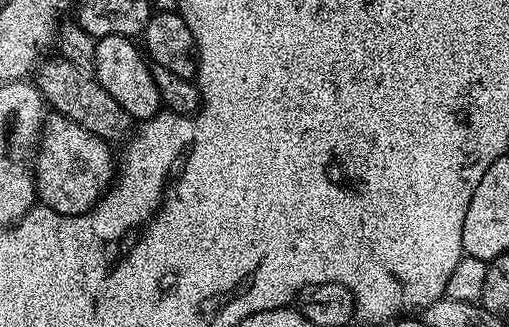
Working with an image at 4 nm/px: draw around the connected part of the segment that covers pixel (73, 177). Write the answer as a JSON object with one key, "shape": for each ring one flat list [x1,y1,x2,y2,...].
{"shape":[[53,115,45,122,41,131,41,140,37,142,35,150,35,180,37,182,37,196,40,204,51,211,59,211,59,215,83,215,88,213,100,201,106,189,115,177,115,157,110,142,91,135,79,123,60,115]]}

